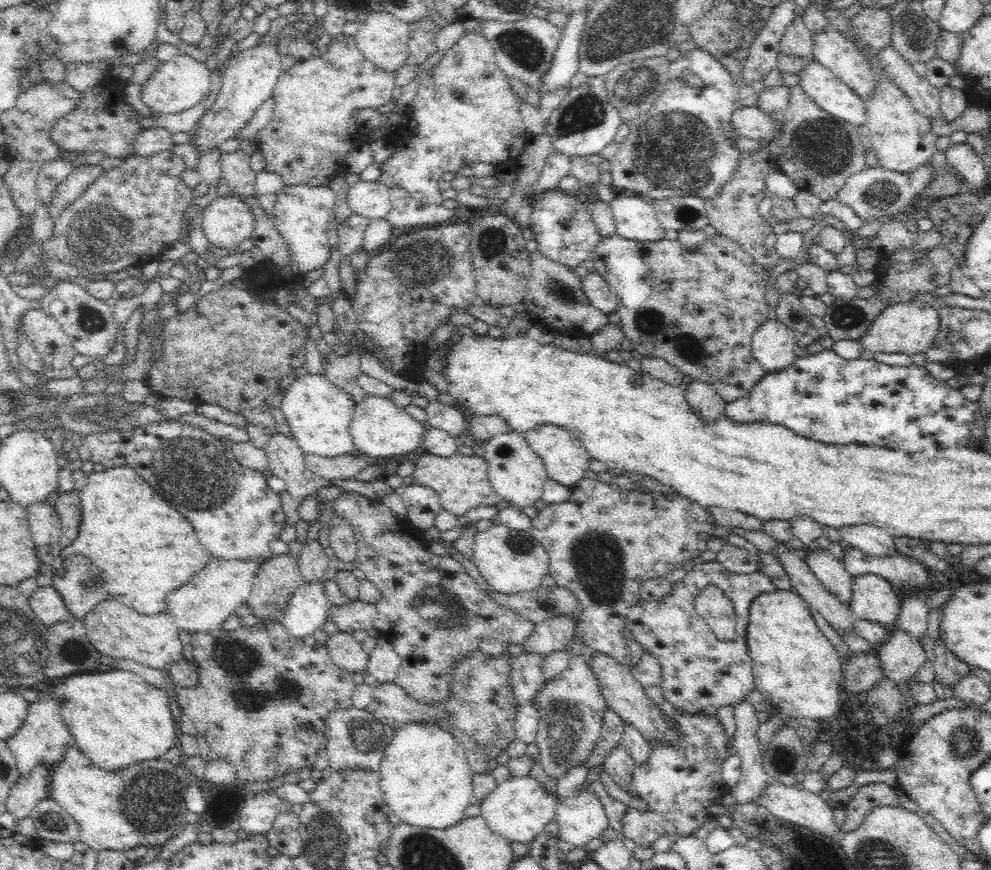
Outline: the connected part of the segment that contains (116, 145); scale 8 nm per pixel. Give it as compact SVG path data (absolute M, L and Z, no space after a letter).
M103 78L93 89L81 93L74 112L60 118L50 131L52 142L62 150L90 154L100 150L108 157L127 158L134 154L134 138L142 132L136 118L130 117L133 106L124 100L124 83Z

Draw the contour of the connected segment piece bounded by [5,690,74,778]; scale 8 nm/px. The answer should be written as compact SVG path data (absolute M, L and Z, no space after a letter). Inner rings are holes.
M43 690L42 698L29 704L27 717L22 726L5 741L8 749L12 751L19 777L27 777L36 766L44 763L52 766L62 759L69 745L74 745L72 736L62 717L56 701L51 697L49 690Z

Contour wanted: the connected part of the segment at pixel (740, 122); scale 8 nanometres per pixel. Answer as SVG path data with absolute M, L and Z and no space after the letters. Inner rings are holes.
M756 107L734 110L730 125L736 135L750 140L773 140L781 132L781 126L777 126L777 122L773 122Z

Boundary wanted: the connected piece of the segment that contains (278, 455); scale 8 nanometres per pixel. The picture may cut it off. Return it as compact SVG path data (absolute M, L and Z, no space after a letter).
M274 432L262 450L266 454L269 468L286 483L286 491L292 497L304 500L328 484L307 470L305 455L292 436L288 438L285 434Z

